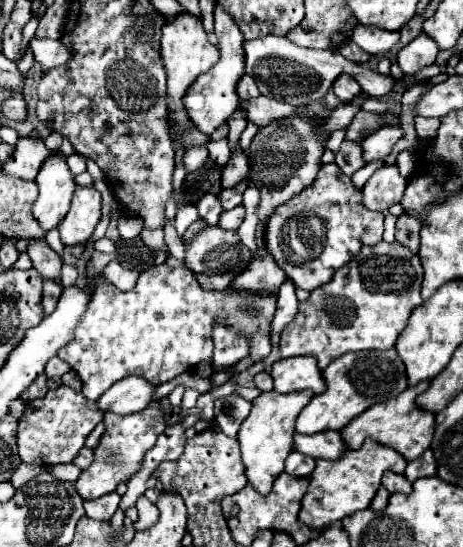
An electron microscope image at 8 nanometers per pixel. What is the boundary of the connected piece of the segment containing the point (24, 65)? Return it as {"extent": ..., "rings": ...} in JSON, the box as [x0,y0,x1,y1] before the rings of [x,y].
{"extent":[17,45,34,80],"rings":[[[28,45],[25,55],[17,63],[19,71],[21,72],[21,74],[23,74],[23,80],[27,79],[29,70],[31,69],[33,64],[34,64],[33,53],[30,48],[30,45]]]}

